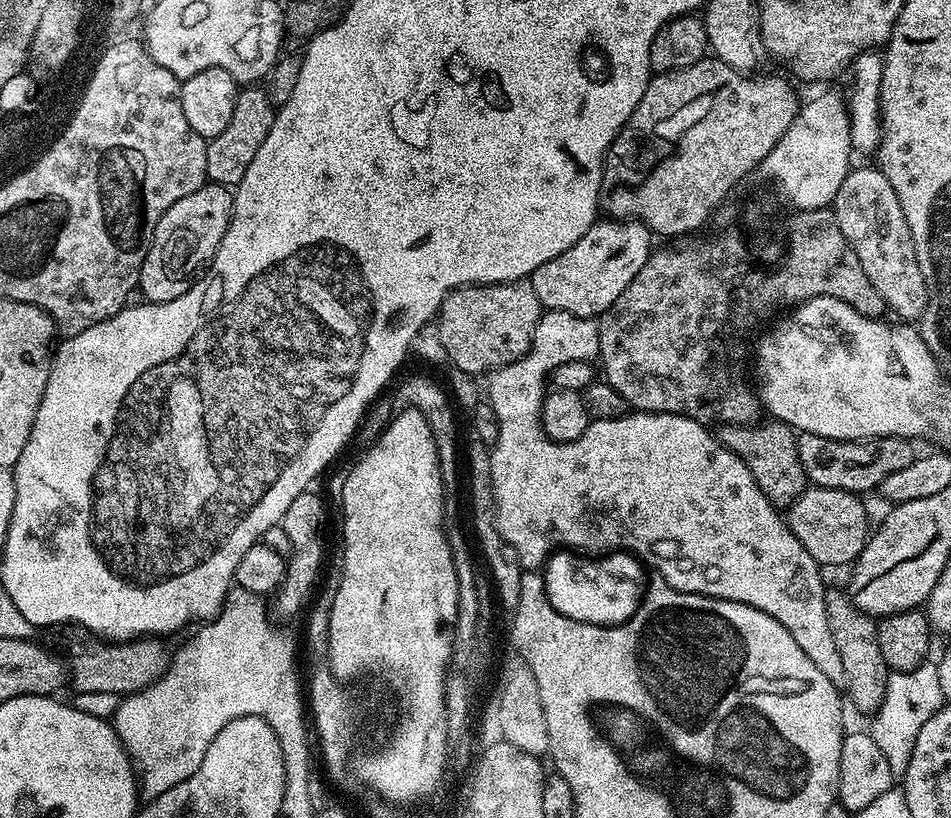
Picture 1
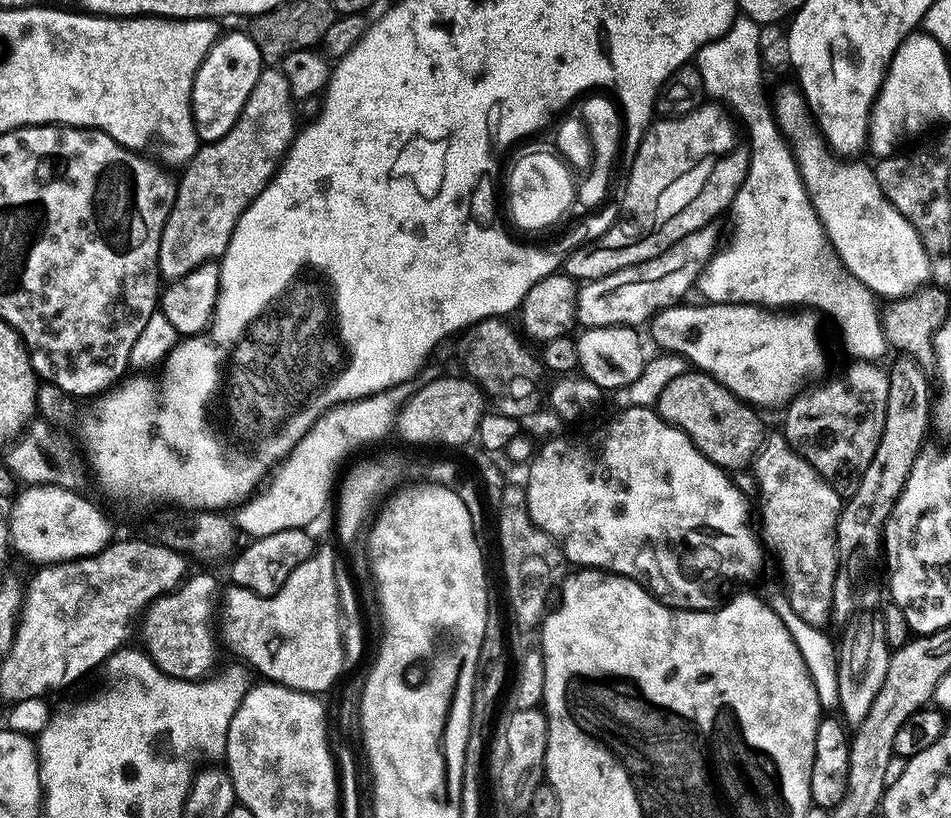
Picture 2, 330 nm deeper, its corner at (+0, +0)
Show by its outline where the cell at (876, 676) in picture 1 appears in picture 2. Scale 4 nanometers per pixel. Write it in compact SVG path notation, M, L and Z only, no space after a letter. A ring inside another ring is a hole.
M783 434L777 436L769 435L764 443L760 445L760 451L756 454L754 461L754 473L759 488L758 503L760 502L760 524L758 520L758 535L762 541L763 547L770 555L776 559L776 564L780 567L780 576L784 579L782 585L783 591L788 597L790 606L794 606L794 614L798 614L798 618L802 618L802 622L810 622L810 626L815 628L824 628L832 618L832 603L834 602L834 578L836 571L840 568L840 554L836 546L836 527L838 526L838 518L840 517L840 509L842 507L842 497L828 485L824 479L818 474L818 470L814 470L814 466L810 466L810 462L800 455L791 444L788 443L787 437Z

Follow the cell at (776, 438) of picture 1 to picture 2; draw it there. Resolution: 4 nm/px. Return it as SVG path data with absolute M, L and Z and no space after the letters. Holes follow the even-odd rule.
M699 370L679 374L678 378L667 383L654 407L666 423L685 432L703 456L725 470L747 469L766 439L761 413L753 405L739 400L714 377Z

